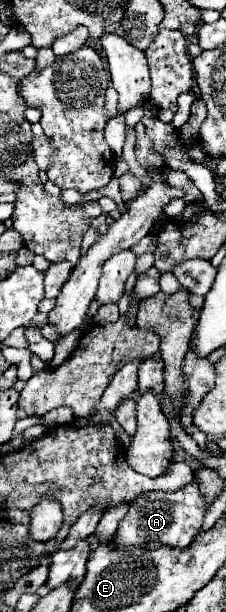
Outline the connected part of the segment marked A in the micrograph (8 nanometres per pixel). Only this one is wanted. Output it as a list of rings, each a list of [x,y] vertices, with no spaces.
[[[194,478],[180,490],[174,492],[146,492],[146,496],[138,496],[128,514],[122,518],[116,542],[120,548],[124,546],[142,546],[142,548],[158,548],[158,546],[174,546],[186,548],[194,536],[200,532],[206,514],[206,498],[200,492],[200,484]]]

